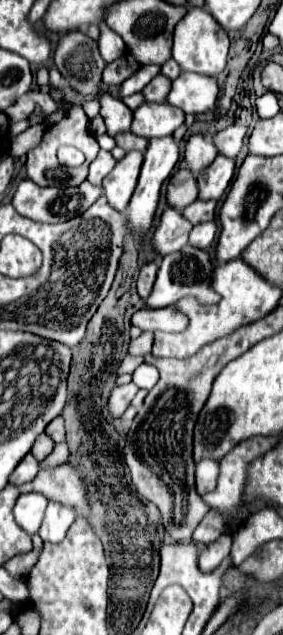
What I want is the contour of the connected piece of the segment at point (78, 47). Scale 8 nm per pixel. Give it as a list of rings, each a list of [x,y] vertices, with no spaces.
[[[72,31],[60,39],[54,63],[62,77],[82,93],[96,93],[102,69],[106,67],[96,41],[88,39],[82,31]]]

